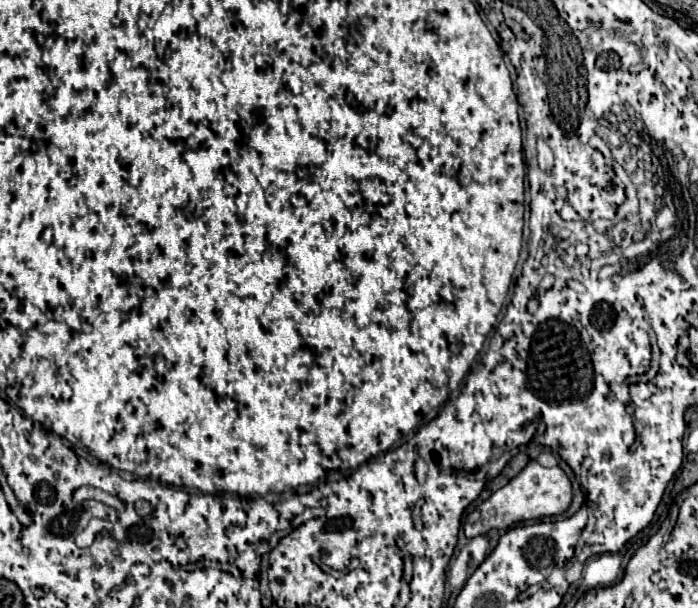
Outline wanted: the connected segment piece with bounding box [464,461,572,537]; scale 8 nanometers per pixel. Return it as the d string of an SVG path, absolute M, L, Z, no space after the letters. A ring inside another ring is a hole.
M530 461L514 479L510 479L502 489L492 493L488 501L480 505L482 519L476 523L464 523L466 537L486 535L490 529L508 529L514 523L538 519L546 515L560 515L570 507L572 501L572 485L566 473L560 467L542 467L536 461ZM494 509L494 513L490 513Z

